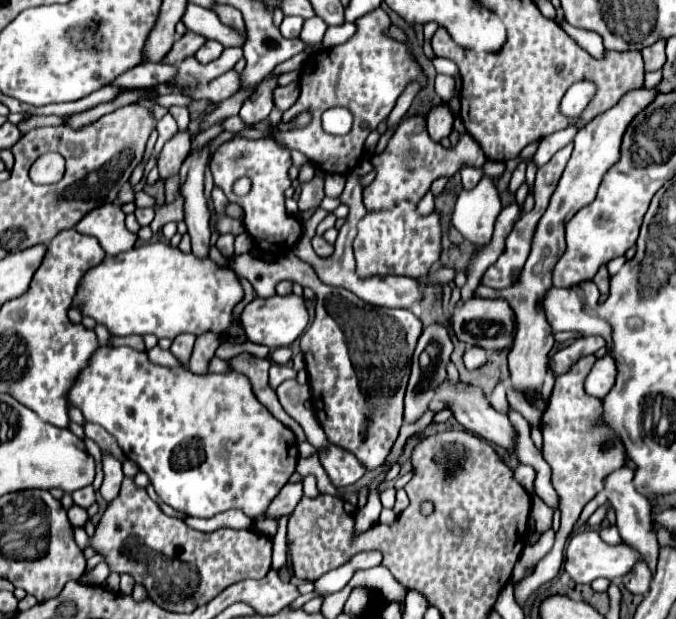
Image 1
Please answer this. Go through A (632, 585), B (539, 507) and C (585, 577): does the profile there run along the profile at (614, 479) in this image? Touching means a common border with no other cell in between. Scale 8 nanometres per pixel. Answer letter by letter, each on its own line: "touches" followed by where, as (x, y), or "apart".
A: touches (647, 567)
B: apart
C: touches (635, 549)

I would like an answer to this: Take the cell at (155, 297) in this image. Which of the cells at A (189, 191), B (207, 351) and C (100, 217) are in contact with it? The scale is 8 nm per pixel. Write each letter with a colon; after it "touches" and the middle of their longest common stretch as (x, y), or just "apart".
A: touches (199, 257)
B: touches (209, 330)
C: touches (120, 252)

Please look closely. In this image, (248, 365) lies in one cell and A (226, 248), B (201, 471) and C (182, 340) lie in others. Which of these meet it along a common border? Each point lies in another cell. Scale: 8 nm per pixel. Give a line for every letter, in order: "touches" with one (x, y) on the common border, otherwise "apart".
A: apart
B: touches (264, 404)
C: apart

